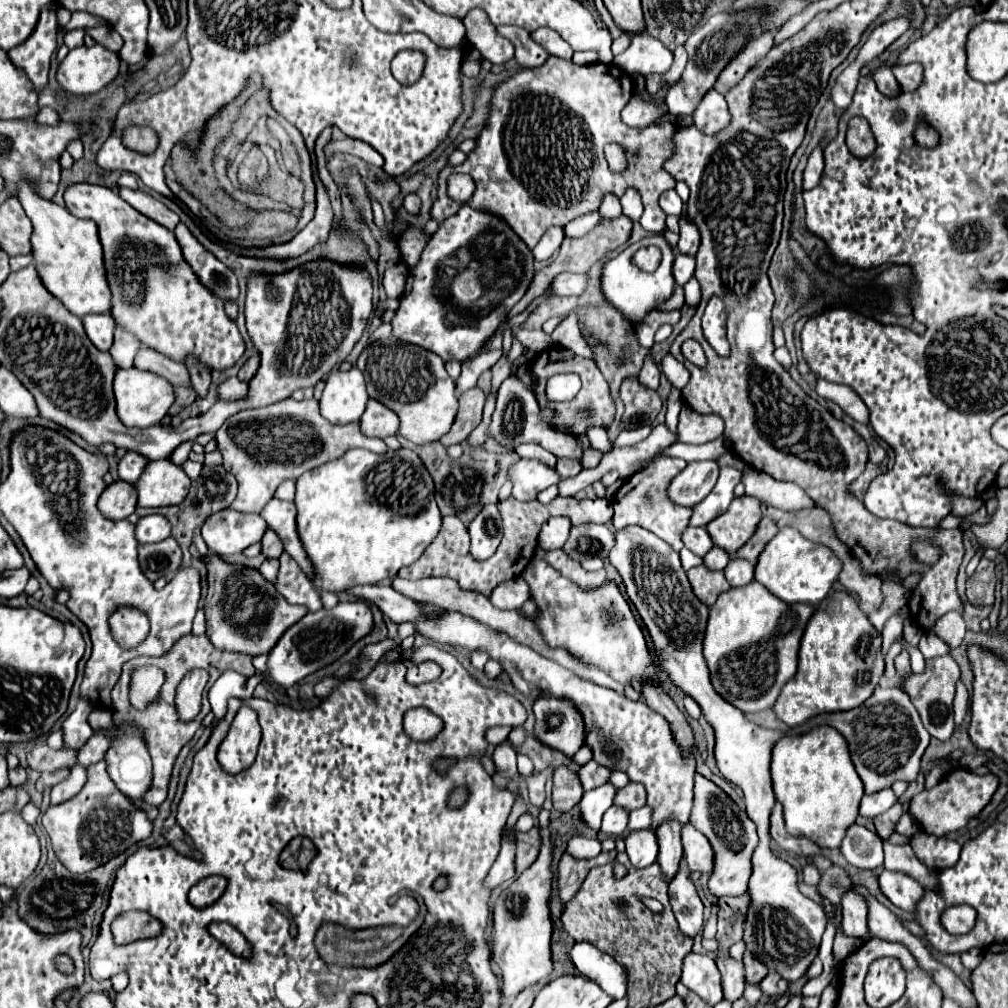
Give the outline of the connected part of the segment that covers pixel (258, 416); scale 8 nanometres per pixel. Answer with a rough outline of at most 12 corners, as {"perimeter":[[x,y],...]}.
{"perimeter":[[284,399],[216,431],[238,483],[230,509],[260,513],[284,479],[344,455],[386,453],[318,401]]}

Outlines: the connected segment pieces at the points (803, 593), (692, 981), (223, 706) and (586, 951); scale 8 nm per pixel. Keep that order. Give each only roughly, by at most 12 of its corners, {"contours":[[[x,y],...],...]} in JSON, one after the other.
{"contours":[[[786,525],[754,579],[786,603],[816,607],[842,561]],[[688,953],[680,981],[708,1005],[722,1001],[720,973],[708,955]],[[227,670],[208,691],[220,721],[228,699],[251,698],[262,675],[245,677]],[[590,943],[570,959],[612,999],[626,995],[626,971]]]}

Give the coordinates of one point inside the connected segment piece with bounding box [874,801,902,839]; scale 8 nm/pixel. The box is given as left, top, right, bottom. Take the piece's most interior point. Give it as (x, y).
(884, 823)

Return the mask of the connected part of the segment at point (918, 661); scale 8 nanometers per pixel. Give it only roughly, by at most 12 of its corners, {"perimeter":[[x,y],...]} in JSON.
{"perimeter":[[902,635],[896,641],[910,653],[914,671],[924,669],[924,657],[918,647],[912,647]]}

